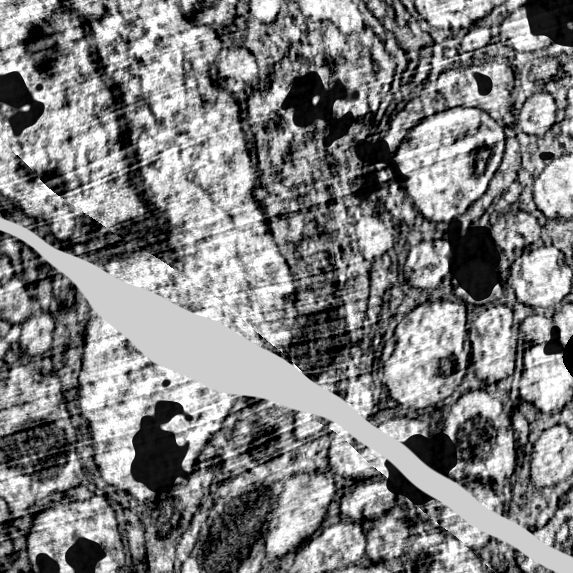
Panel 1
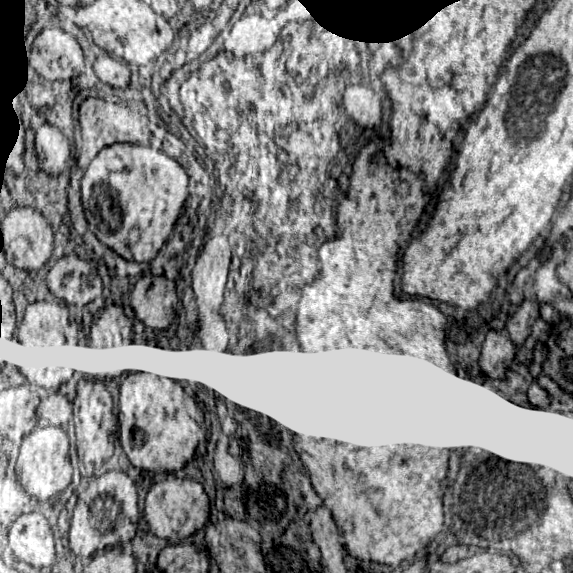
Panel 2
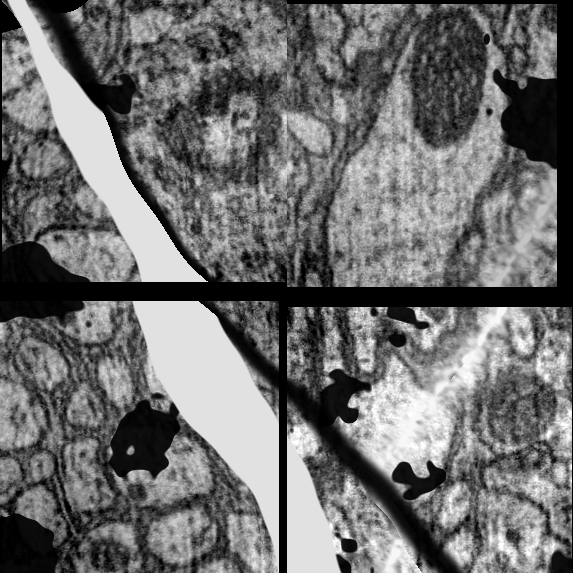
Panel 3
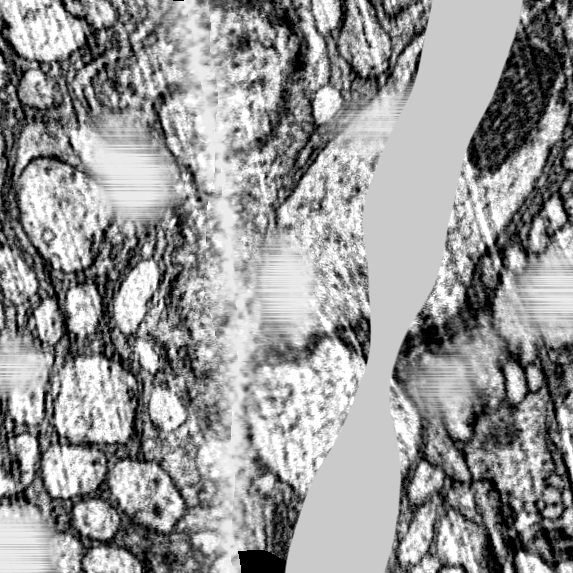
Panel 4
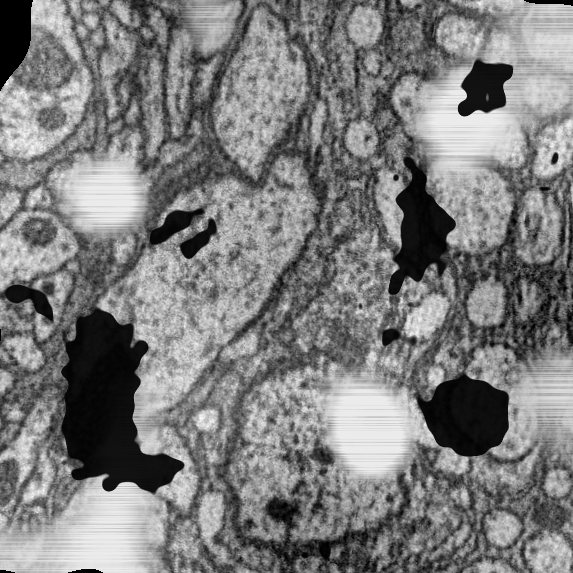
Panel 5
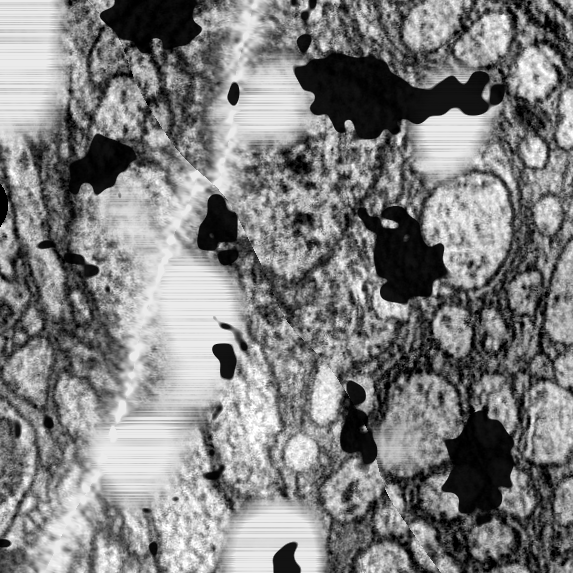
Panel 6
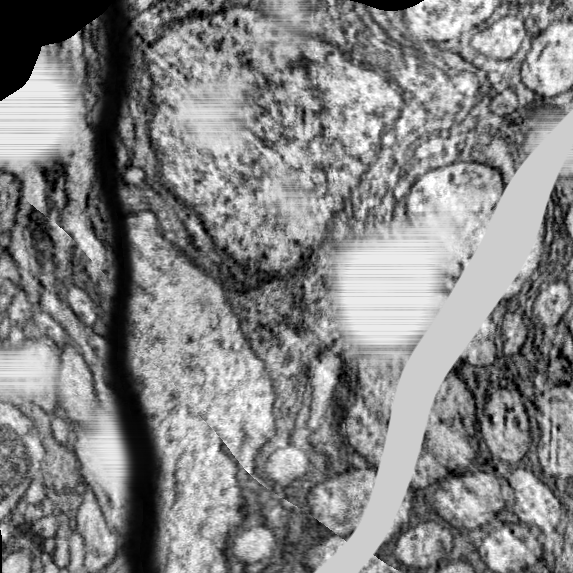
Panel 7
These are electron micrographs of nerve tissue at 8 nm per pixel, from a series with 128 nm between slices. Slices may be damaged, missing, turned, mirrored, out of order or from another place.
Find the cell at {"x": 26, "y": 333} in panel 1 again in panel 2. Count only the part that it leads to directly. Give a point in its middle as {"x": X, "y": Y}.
{"x": 498, "y": 350}

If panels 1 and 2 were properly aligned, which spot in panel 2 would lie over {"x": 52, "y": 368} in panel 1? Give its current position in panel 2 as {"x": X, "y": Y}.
{"x": 485, "y": 360}

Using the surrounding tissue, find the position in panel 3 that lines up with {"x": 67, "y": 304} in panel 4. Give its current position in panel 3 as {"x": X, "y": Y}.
{"x": 100, "y": 383}

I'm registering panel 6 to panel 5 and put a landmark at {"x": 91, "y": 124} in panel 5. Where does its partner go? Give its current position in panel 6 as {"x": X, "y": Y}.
{"x": 35, "y": 419}

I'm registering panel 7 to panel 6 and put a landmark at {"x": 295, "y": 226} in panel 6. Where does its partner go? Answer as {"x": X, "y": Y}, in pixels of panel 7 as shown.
{"x": 284, "y": 204}

